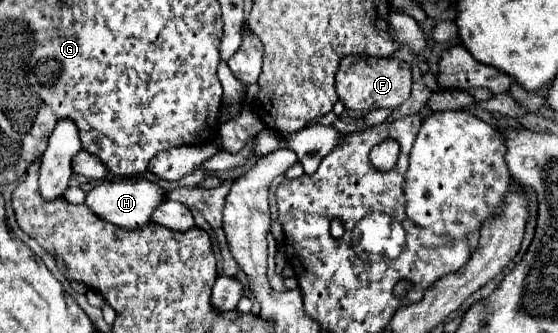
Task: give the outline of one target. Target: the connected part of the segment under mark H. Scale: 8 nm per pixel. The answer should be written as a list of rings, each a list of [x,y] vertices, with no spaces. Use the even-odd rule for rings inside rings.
[[[122,178],[104,182],[92,188],[86,196],[86,204],[90,210],[94,210],[94,214],[120,228],[142,228],[150,224],[150,214],[154,214],[154,206],[160,206],[160,202],[166,202],[166,192],[156,182],[146,178]]]

